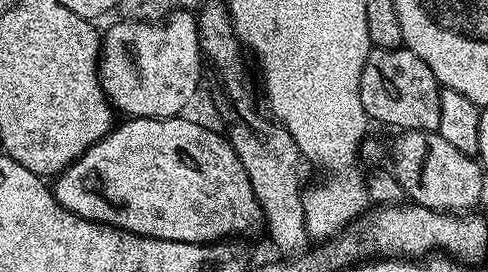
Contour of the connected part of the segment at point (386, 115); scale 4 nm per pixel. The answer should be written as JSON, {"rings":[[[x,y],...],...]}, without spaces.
{"rings":[[[405,46],[399,48],[372,47],[361,70],[361,106],[365,106],[368,121],[388,124],[405,132],[438,132],[441,122],[441,85],[439,80]]]}

